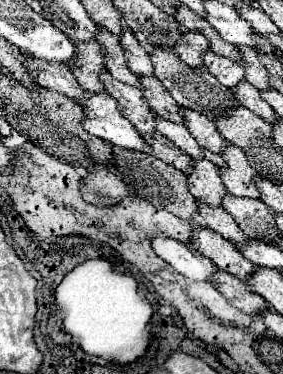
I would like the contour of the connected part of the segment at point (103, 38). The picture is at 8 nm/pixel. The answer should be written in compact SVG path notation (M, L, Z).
M96 25L96 27L98 27L96 41L98 41L100 47L102 47L106 69L114 75L114 79L118 79L118 81L122 81L122 83L126 83L126 85L132 85L132 87L138 87L138 89L140 89L138 75L134 75L134 73L126 67L124 51L122 51L118 39L116 39L110 31L106 31L106 27L102 27L102 25Z

